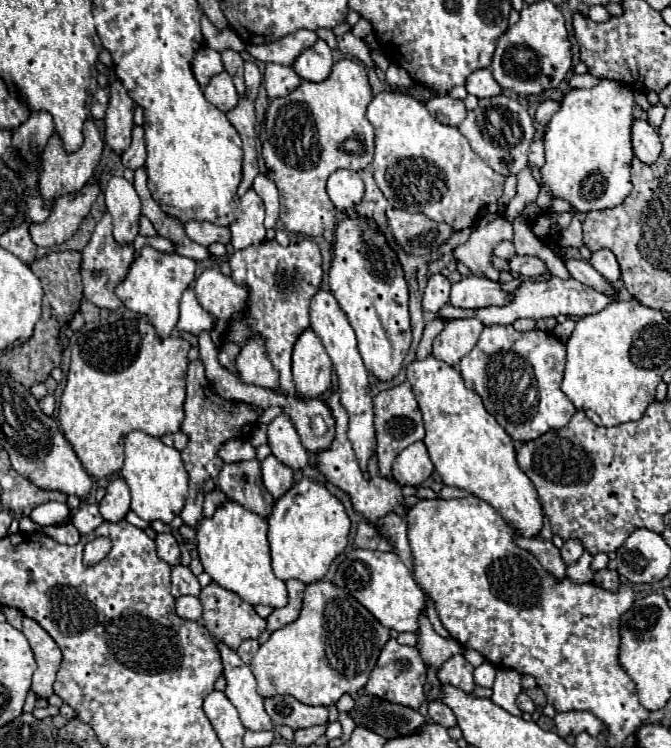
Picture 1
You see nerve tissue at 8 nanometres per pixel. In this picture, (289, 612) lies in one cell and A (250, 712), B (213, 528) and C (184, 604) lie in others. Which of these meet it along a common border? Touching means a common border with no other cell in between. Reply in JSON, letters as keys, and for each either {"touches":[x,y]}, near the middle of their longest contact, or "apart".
{"A":"apart","B":{"touches":[287,598]},"C":"apart"}

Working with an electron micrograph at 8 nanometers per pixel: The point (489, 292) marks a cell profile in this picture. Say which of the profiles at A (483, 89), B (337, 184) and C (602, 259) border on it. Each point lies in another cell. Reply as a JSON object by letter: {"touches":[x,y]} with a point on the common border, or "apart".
{"A":"apart","B":"apart","C":"apart"}

